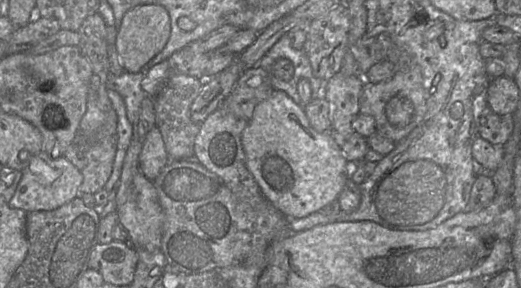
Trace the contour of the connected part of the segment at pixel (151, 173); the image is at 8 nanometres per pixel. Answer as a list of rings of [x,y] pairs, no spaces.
[[[157,126],[146,134],[139,155],[139,170],[150,181],[158,176],[160,170],[168,163],[163,138]]]

